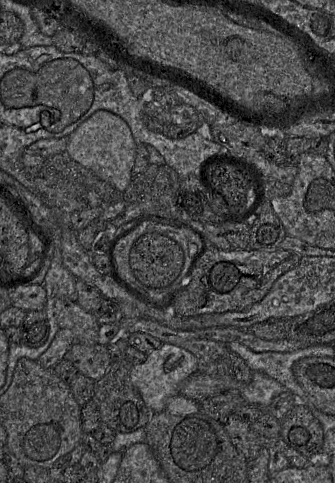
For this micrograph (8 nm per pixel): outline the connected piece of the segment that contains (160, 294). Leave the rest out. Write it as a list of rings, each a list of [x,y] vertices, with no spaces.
[[[146,221],[117,242],[113,257],[123,281],[149,299],[164,303],[179,289],[200,248],[201,241],[193,231]]]

